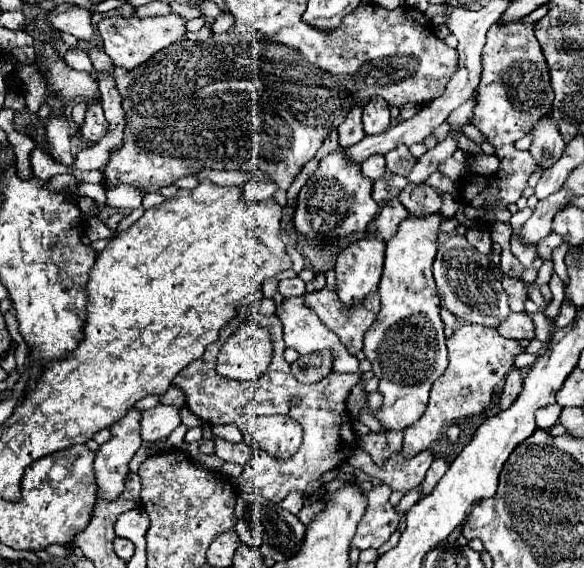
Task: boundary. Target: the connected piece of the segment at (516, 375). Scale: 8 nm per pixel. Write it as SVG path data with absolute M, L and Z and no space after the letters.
M512 368L512 372L508 374L508 378L506 378L506 384L504 384L502 392L500 392L498 408L500 408L500 410L506 410L506 408L510 408L510 404L516 400L516 396L520 394L520 390L522 390L522 370L518 370L518 368Z

